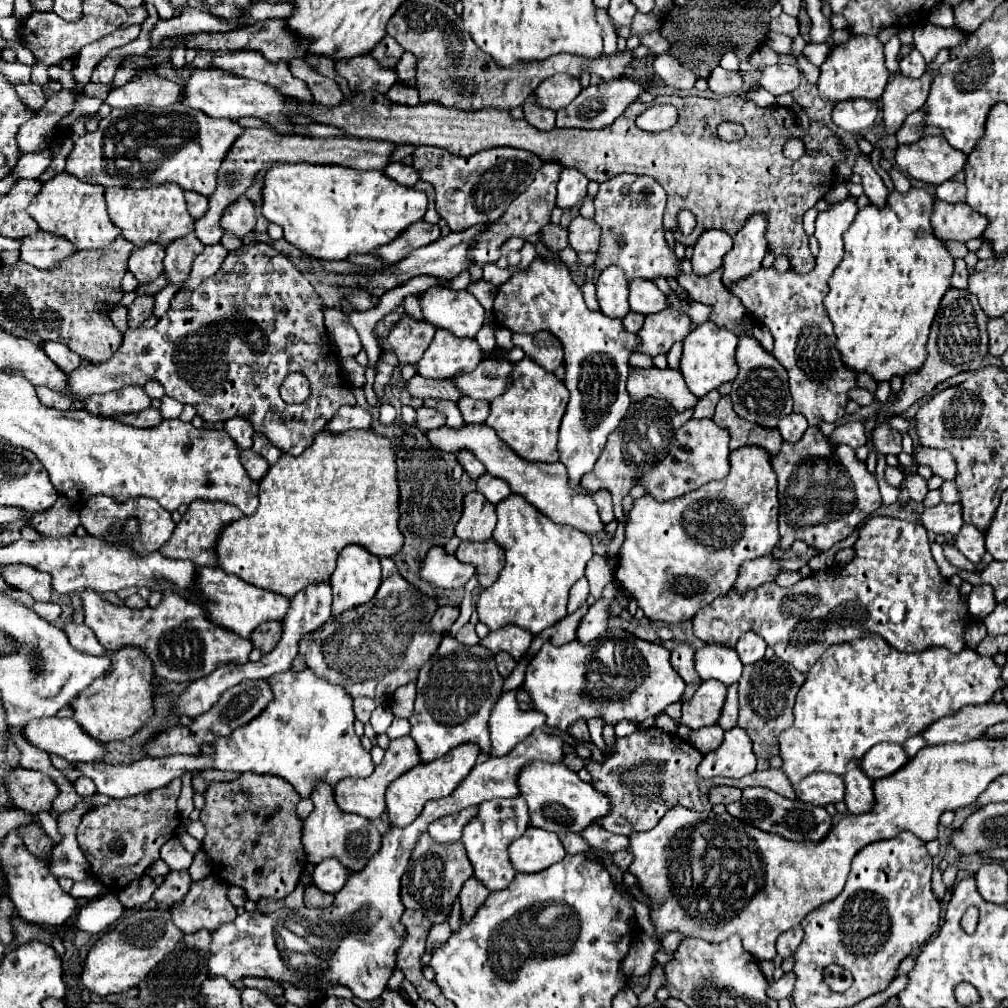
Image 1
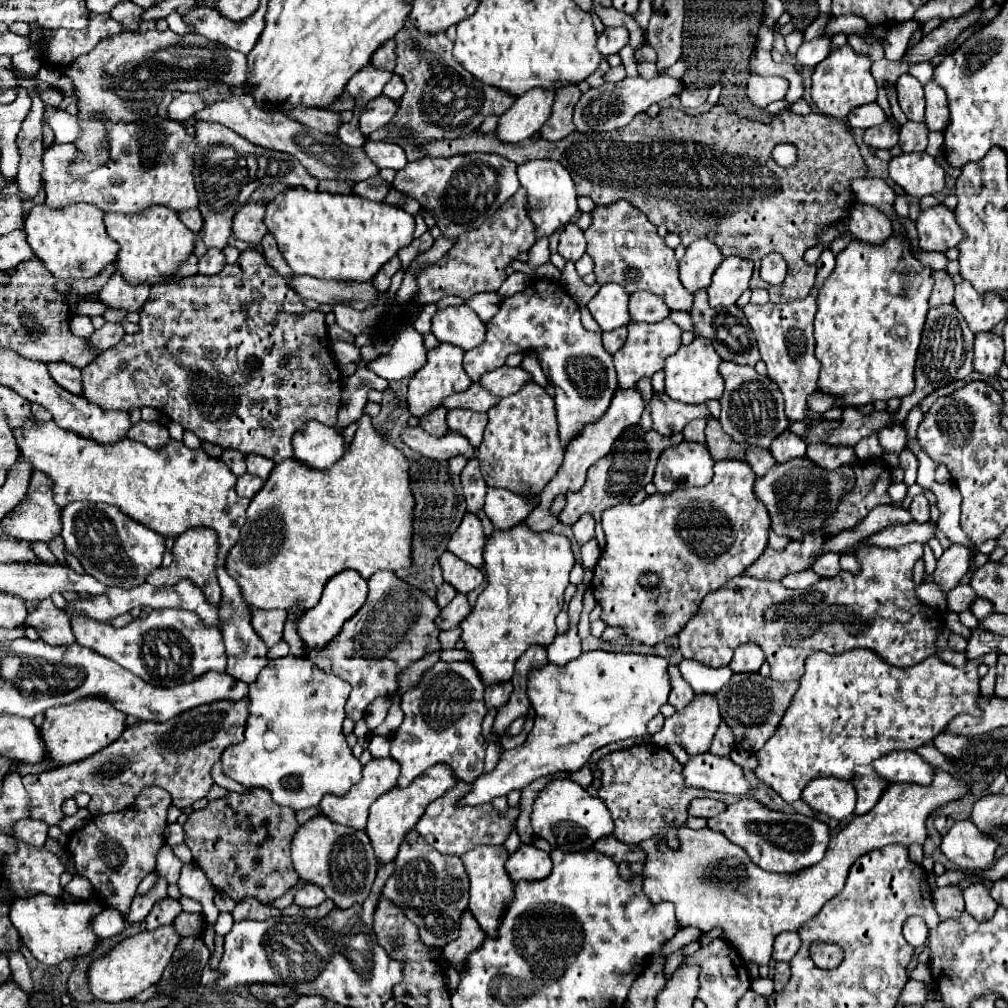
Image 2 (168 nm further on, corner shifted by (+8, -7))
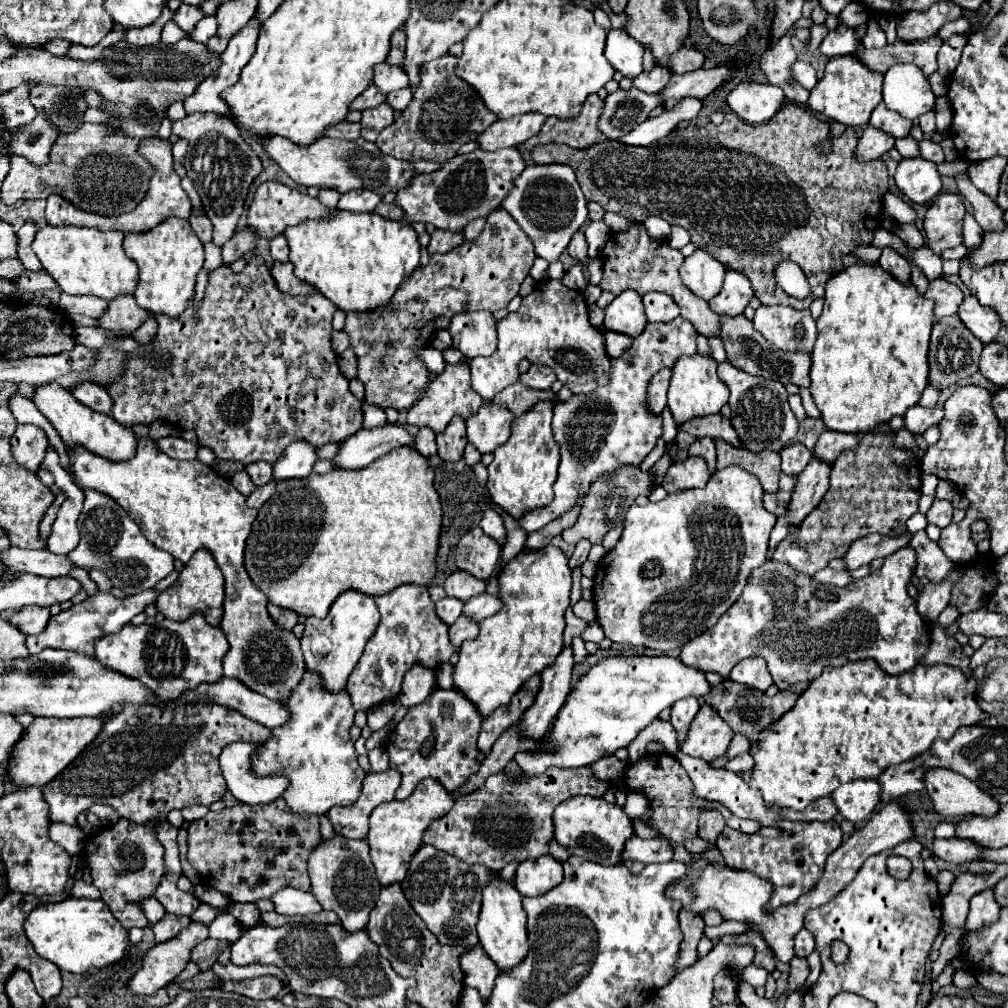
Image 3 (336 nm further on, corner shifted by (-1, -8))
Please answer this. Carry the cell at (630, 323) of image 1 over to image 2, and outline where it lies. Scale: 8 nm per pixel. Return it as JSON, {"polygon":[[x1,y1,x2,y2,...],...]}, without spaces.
{"polygon":[[619,327,619,329,615,329,615,331,603,333,603,345,607,347,607,351,609,351,611,355,617,353,617,351,623,347,625,339,627,339,627,327]]}

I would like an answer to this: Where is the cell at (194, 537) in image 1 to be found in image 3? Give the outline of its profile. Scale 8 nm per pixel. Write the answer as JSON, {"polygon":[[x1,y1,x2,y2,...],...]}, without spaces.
{"polygon":[[198,550,190,558,190,562,182,568,178,580,160,592,156,608,170,620,184,620,192,612,202,612,212,626,218,626,222,620,222,604,224,604,224,576,208,550]]}

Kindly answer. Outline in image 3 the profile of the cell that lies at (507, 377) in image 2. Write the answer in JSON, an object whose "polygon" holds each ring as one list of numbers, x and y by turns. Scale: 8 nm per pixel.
{"polygon":[[532,364,528,372,520,374,518,382,528,386,528,388,534,388,534,390,548,390,550,384,556,380,554,372,546,366,540,366,540,364]]}

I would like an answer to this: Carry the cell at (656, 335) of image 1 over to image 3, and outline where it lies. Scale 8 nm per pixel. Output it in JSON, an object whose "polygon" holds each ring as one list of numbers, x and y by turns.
{"polygon":[[682,316,672,322,648,322,644,332,634,338,630,350,612,358,612,378,608,386,598,388,598,392,590,396,572,396,566,402,556,402,552,428,562,452,558,490,548,506,524,512,518,518,518,524,526,532,536,532,562,512,568,512,580,492,588,492,588,486,600,474,614,474,620,464,640,464,650,454,662,434,662,420,652,416,646,406,648,380,664,366,672,366,680,356,696,354,696,336,694,326]]}

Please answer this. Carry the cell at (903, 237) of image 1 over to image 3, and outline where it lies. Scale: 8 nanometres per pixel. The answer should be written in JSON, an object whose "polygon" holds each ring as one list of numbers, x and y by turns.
{"polygon":[[852,264,850,268,840,270,836,276,832,276,826,284,826,296,824,296,824,310,820,314,820,318,816,320,818,326,818,340,814,344,814,352,812,352,812,368,810,368,810,376,812,376,812,398,818,406,818,410,822,412,822,420,828,426,828,430,838,430,838,432,870,432,876,424,880,422,888,422,892,416,904,416,906,410,910,406,916,406,926,384,928,384,928,342,930,342,930,330,932,330,932,322,934,322,934,314,932,314,932,300,928,300,924,294,920,294,916,290,916,286,912,282,902,284,900,280,896,280,890,272,884,272,880,268,880,264]]}

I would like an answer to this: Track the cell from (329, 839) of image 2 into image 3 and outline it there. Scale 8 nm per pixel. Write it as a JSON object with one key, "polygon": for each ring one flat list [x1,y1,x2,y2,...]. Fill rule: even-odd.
{"polygon":[[336,834,330,840,322,840,308,856,308,876,312,880,310,892,322,904,324,910,334,910,340,918,340,924,350,930,364,930,368,924,368,914,372,912,378,894,380,882,376,878,376,868,370,858,370,846,366,840,352,840],[342,872,358,872,356,876,340,878]]}

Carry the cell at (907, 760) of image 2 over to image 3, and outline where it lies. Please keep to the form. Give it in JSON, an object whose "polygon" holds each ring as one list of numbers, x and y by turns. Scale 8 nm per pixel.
{"polygon":[[928,768,924,772,924,784,934,808,942,816,992,816,1000,808,1000,804,974,782,946,768]]}

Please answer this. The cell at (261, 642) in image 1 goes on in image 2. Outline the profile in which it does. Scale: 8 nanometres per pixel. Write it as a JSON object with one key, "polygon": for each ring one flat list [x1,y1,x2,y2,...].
{"polygon":[[253,609,253,629,257,631,257,635,263,639,263,643,267,647,273,647,277,641,281,641,283,637,283,625,287,621,287,611,261,611,261,609]]}

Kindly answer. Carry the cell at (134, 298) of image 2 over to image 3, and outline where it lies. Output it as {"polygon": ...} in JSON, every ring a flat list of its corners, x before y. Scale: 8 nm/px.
{"polygon":[[120,294,110,302,106,314,100,318,100,326,112,330,114,334,130,336,148,316,150,312,146,312,144,308,138,308,134,296]]}

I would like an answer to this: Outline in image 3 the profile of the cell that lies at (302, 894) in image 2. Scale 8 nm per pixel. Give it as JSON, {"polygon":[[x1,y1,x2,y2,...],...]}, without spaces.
{"polygon":[[282,888,270,900,274,902,278,914,294,916,294,914,316,914,316,912,322,912,322,906,314,898,312,892,302,892,302,890,294,890,294,888]]}

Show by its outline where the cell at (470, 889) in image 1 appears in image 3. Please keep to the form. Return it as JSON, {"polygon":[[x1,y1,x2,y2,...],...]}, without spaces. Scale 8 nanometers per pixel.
{"polygon":[[476,944,474,948,470,948,468,952,464,952,460,956,460,966,464,972,464,984,476,988,482,998,486,1000,486,996,490,994,490,988,494,986,494,980,498,976,498,966,490,960,490,956,486,956,484,948,480,944]]}

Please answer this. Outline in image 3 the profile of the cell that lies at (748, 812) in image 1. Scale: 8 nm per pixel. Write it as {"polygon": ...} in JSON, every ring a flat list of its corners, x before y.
{"polygon":[[778,820,774,826,760,828,754,834,744,834,726,826,716,838,716,846,722,852,724,860,732,866,748,868,760,878,766,878,774,884,774,892,768,904,768,910,774,910,782,904,792,904,804,896,824,872,826,858,842,844,842,830,836,822,790,822]]}

